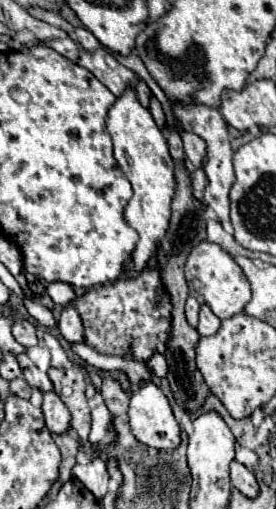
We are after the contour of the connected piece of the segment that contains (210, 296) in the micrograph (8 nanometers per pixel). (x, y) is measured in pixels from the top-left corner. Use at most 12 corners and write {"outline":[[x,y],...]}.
{"outline":[[203,241],[185,263],[189,295],[219,319],[251,299],[241,267]]}

